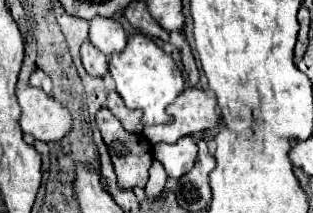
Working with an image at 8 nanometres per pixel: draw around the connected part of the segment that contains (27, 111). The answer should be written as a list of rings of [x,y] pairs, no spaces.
[[[31,85],[17,89],[21,105],[21,129],[39,141],[59,141],[73,129],[71,113],[65,105]]]

